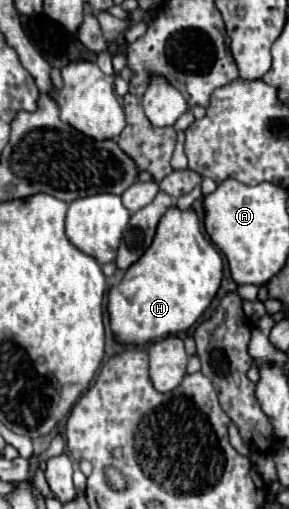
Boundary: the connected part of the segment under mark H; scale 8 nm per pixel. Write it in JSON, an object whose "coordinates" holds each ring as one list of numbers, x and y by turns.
{"coordinates":[[173,205,161,217,151,247,143,253,143,257,137,263,133,263,125,271,123,281,117,287,111,287,111,291,109,291,111,329,115,331,115,337,121,343,133,343,133,345,159,341,167,335,177,335,181,331,187,331,189,327,195,325,195,321,211,305,211,301,215,299,215,295,219,291,221,281,223,281,223,257,203,237,197,211,195,209,181,211]]}

